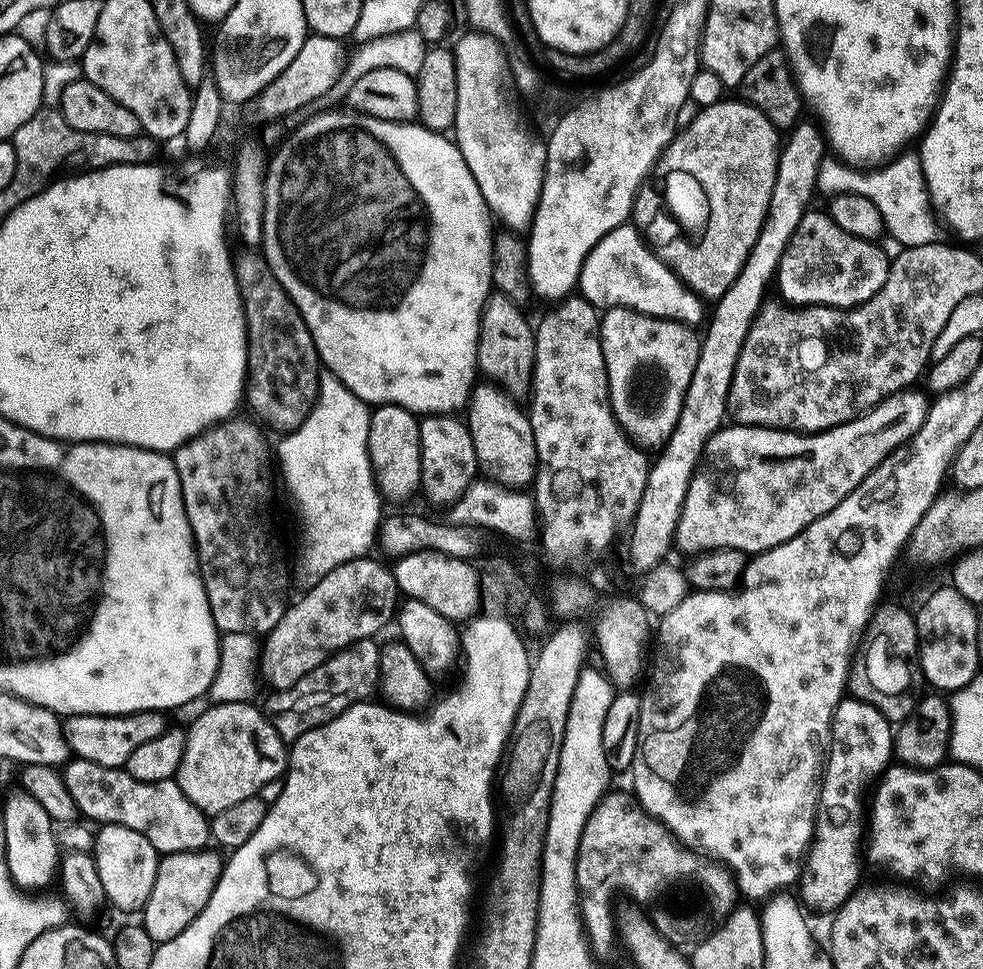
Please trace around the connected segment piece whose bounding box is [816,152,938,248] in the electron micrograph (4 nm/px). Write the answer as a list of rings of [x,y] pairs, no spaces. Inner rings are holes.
[[[914,152],[906,153],[895,155],[884,165],[871,167],[874,169],[869,173],[844,165],[841,159],[838,161],[825,158],[819,166],[816,189],[821,195],[824,193],[828,194],[827,196],[835,196],[848,193],[870,199],[879,210],[883,227],[901,243],[901,247],[913,248],[935,243],[938,238],[936,236],[938,222],[931,207],[920,157]]]

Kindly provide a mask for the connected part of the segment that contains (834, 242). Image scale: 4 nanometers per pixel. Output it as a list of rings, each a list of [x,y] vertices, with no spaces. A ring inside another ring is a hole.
[[[827,211],[805,212],[782,254],[780,268],[774,277],[775,287],[780,287],[779,299],[792,306],[847,309],[866,303],[888,277],[890,260],[884,257],[878,245],[842,230]]]

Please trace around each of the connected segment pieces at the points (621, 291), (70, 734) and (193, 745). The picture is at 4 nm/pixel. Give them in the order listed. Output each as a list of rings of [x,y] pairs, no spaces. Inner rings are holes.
[[[625,222],[619,228],[610,230],[590,250],[590,254],[584,259],[584,265],[580,271],[578,281],[579,295],[591,304],[601,309],[632,308],[635,312],[644,312],[647,316],[660,316],[664,320],[677,320],[679,324],[696,326],[700,319],[705,319],[705,301],[697,296],[659,256],[646,243],[645,237],[631,228],[631,223]]]
[[[160,710],[151,712],[126,712],[122,716],[93,716],[90,712],[72,714],[63,721],[64,741],[73,757],[90,762],[98,762],[98,766],[107,768],[124,768],[130,754],[138,750],[138,746],[158,738],[166,727],[165,713]]]
[[[252,702],[212,704],[187,729],[186,750],[174,779],[186,798],[190,798],[190,802],[194,802],[194,806],[198,806],[205,814],[226,810],[229,806],[242,802],[242,798],[257,795],[262,786],[266,786],[266,782],[279,780],[288,771],[289,745],[280,737],[271,719],[263,711],[260,713],[254,705]]]

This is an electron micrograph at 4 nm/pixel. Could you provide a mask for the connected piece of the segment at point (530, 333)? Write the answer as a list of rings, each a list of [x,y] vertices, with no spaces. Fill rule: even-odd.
[[[493,291],[484,303],[484,313],[480,316],[480,333],[476,339],[476,363],[479,371],[484,371],[491,383],[501,387],[513,398],[527,397],[532,386],[532,367],[536,361],[536,334],[533,325],[528,325],[519,303],[510,297]]]

